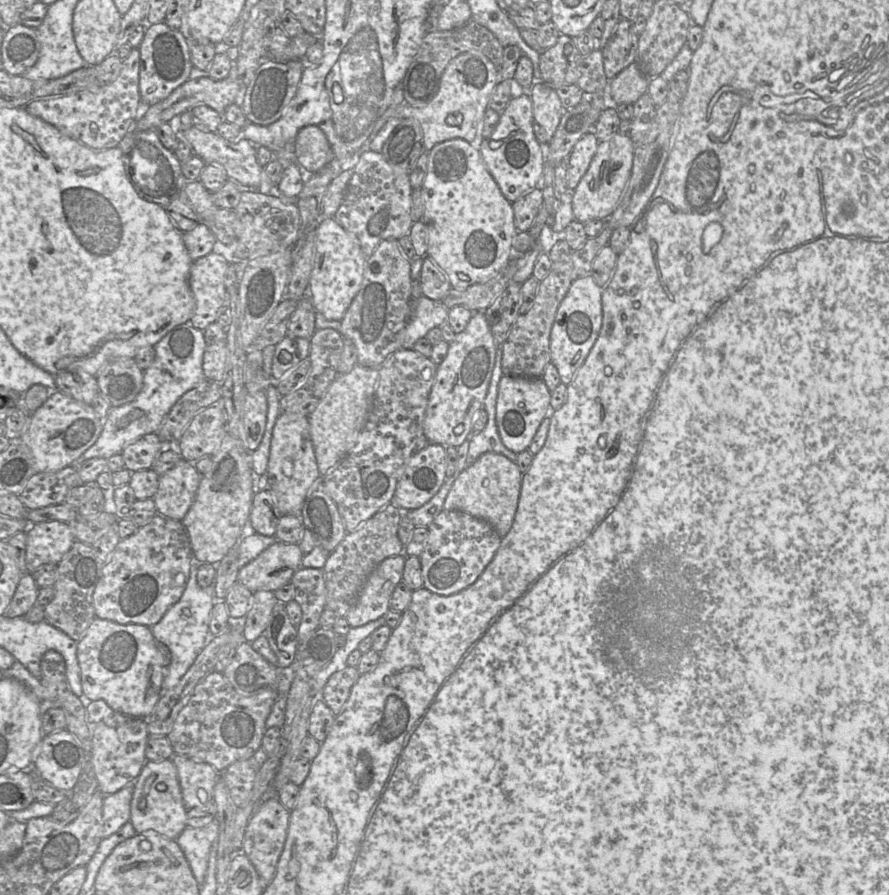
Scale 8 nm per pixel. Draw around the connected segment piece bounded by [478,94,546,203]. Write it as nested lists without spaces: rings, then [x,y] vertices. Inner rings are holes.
[[[528,94],[512,98],[501,113],[499,122],[488,139],[482,139],[479,145],[481,157],[499,186],[504,197],[513,203],[528,191],[538,188],[542,181],[545,166],[545,147],[538,141],[533,130],[533,107]],[[491,140],[500,141],[501,146],[491,149]]]

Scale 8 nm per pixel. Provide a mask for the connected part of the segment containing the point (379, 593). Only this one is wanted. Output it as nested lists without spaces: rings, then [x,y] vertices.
[[[403,553],[389,557],[370,574],[355,605],[345,616],[351,628],[384,617],[390,610],[393,591],[403,580],[405,562]]]

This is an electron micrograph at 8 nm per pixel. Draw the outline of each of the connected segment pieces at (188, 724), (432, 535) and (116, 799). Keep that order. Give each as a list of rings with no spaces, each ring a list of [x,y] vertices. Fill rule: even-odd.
[[[210,672],[196,685],[167,735],[174,754],[208,763],[219,773],[236,761],[253,757],[262,747],[265,723],[278,697],[277,690],[271,687],[242,694],[223,673]]]
[[[442,510],[428,530],[429,535],[419,557],[423,588],[441,596],[457,594],[474,584],[492,561],[502,539],[488,522],[457,510]]]
[[[128,784],[114,794],[104,795],[102,806],[102,839],[110,837],[130,821],[132,796],[133,784]]]

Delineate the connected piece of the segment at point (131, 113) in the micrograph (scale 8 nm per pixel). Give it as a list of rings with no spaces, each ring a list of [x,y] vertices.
[[[132,48],[127,58],[122,60],[122,68],[118,77],[103,87],[98,92],[82,90],[74,94],[52,99],[39,99],[28,103],[24,109],[32,116],[52,125],[62,134],[72,137],[79,142],[94,149],[110,149],[117,147],[124,136],[130,131],[143,109],[139,92],[139,48]]]

